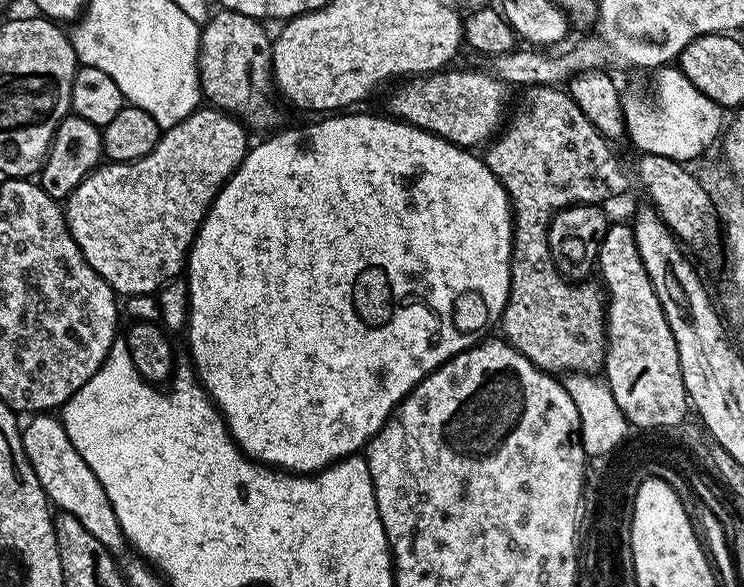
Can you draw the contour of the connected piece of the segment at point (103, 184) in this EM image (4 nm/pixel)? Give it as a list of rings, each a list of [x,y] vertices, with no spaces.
[[[201,106],[195,112],[191,112],[185,120],[167,129],[161,135],[158,146],[154,146],[154,150],[150,154],[146,154],[142,158],[132,161],[130,164],[117,164],[115,162],[101,163],[100,167],[95,168],[69,194],[66,201],[66,215],[68,217],[70,234],[74,238],[74,242],[78,242],[78,246],[82,250],[86,262],[90,262],[90,266],[94,266],[96,273],[110,285],[113,292],[124,298],[156,294],[165,284],[177,279],[185,271],[188,262],[188,251],[192,249],[196,231],[200,229],[200,224],[203,222],[205,214],[208,213],[209,206],[212,205],[214,198],[220,193],[220,187],[229,180],[232,173],[235,172],[236,167],[244,161],[244,155],[250,147],[248,135],[250,135],[249,129],[241,121],[237,120],[235,116],[222,112],[219,108]]]

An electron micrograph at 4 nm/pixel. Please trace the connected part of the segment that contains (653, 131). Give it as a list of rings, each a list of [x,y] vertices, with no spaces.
[[[665,71],[660,80],[660,104],[668,116],[652,116],[648,104],[640,96],[623,101],[624,126],[627,139],[637,148],[637,153],[661,156],[681,162],[696,160],[712,143],[719,141],[726,124],[726,112],[702,90],[698,90],[683,74]]]

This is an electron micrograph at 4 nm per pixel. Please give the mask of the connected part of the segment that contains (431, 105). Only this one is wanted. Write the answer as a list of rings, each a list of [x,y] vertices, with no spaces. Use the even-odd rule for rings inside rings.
[[[464,68],[461,72],[452,71],[441,70],[401,79],[388,96],[386,112],[405,124],[413,124],[415,128],[440,136],[459,148],[476,150],[479,144],[487,145],[501,131],[506,120],[504,107],[508,104],[510,88],[488,70],[475,72],[472,68]]]

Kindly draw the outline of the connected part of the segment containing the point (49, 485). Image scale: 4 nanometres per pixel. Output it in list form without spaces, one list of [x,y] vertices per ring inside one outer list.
[[[36,414],[31,417],[29,424],[23,425],[20,437],[22,446],[26,450],[26,458],[30,458],[30,466],[34,466],[34,474],[38,474],[38,482],[47,494],[49,501],[60,512],[70,514],[102,542],[113,554],[120,554],[126,548],[126,541],[122,530],[118,526],[118,518],[114,508],[110,506],[110,498],[106,498],[106,490],[102,490],[102,482],[94,478],[94,470],[86,466],[82,454],[70,442],[64,429],[63,419],[52,414]]]

